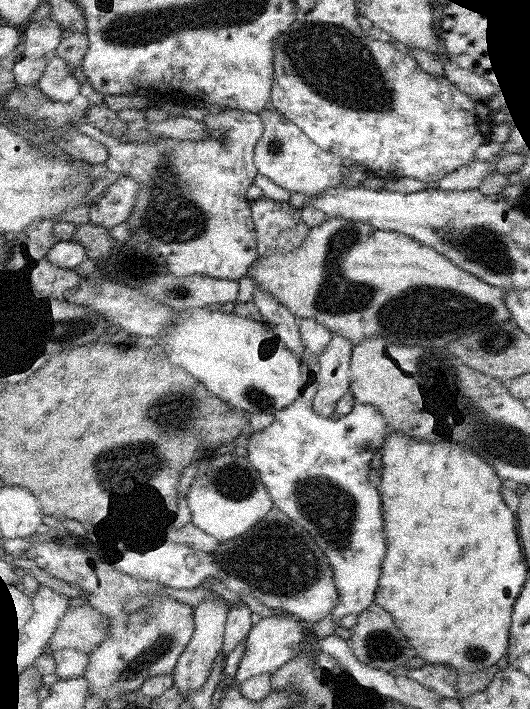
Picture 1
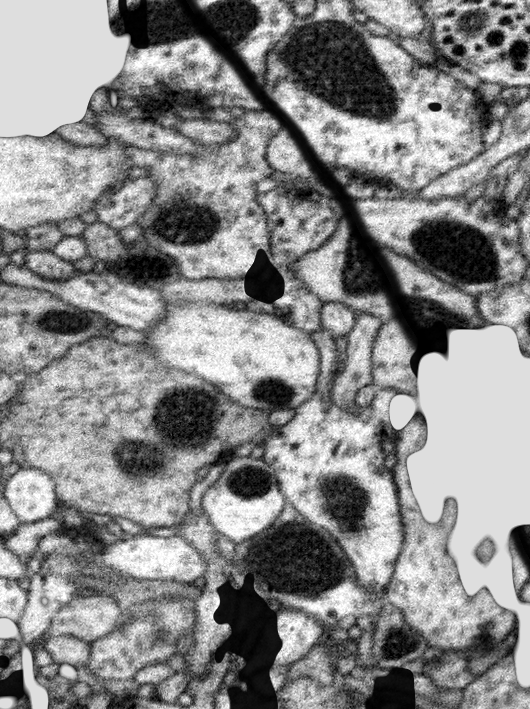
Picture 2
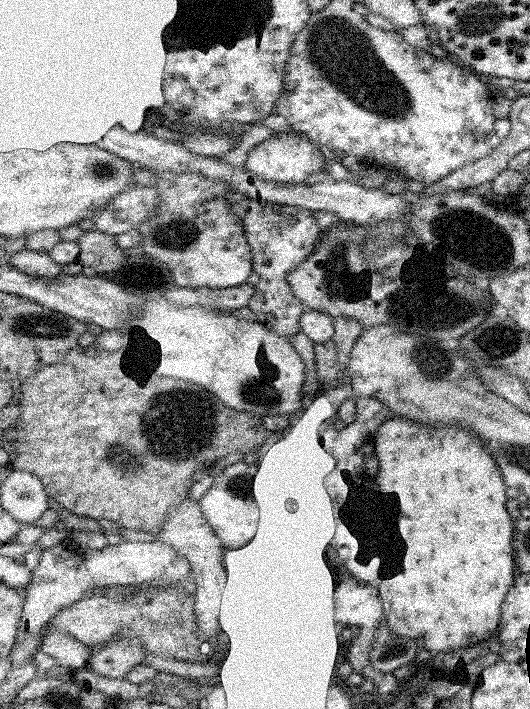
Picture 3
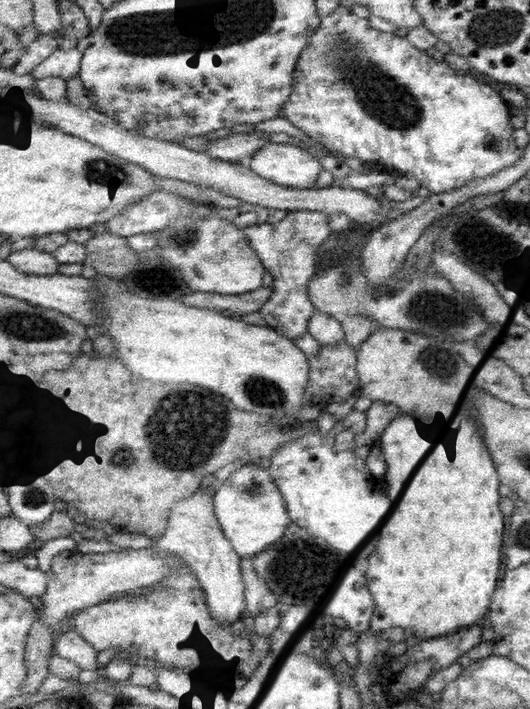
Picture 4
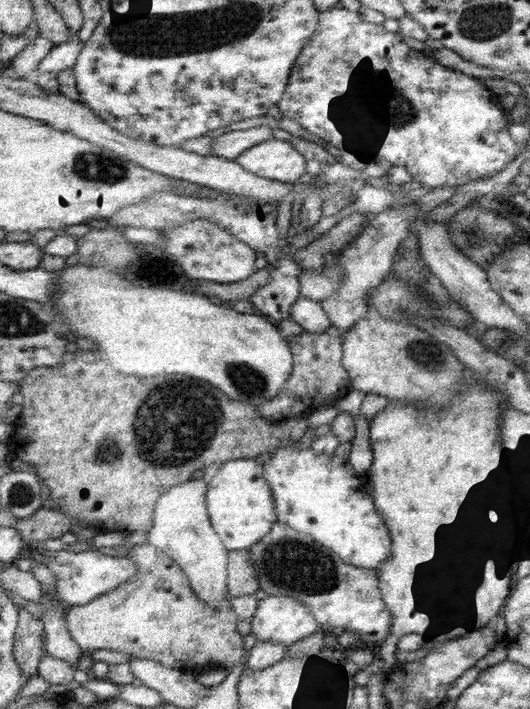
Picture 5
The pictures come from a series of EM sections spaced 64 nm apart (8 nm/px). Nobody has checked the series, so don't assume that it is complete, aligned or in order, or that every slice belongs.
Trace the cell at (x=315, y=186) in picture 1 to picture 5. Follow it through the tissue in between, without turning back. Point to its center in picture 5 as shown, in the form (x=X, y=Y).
(x=277, y=160)

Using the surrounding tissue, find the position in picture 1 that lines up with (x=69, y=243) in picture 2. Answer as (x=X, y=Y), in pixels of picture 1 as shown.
(x=66, y=246)

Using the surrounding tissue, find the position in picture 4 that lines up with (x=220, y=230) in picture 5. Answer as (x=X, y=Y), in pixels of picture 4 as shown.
(x=230, y=240)

